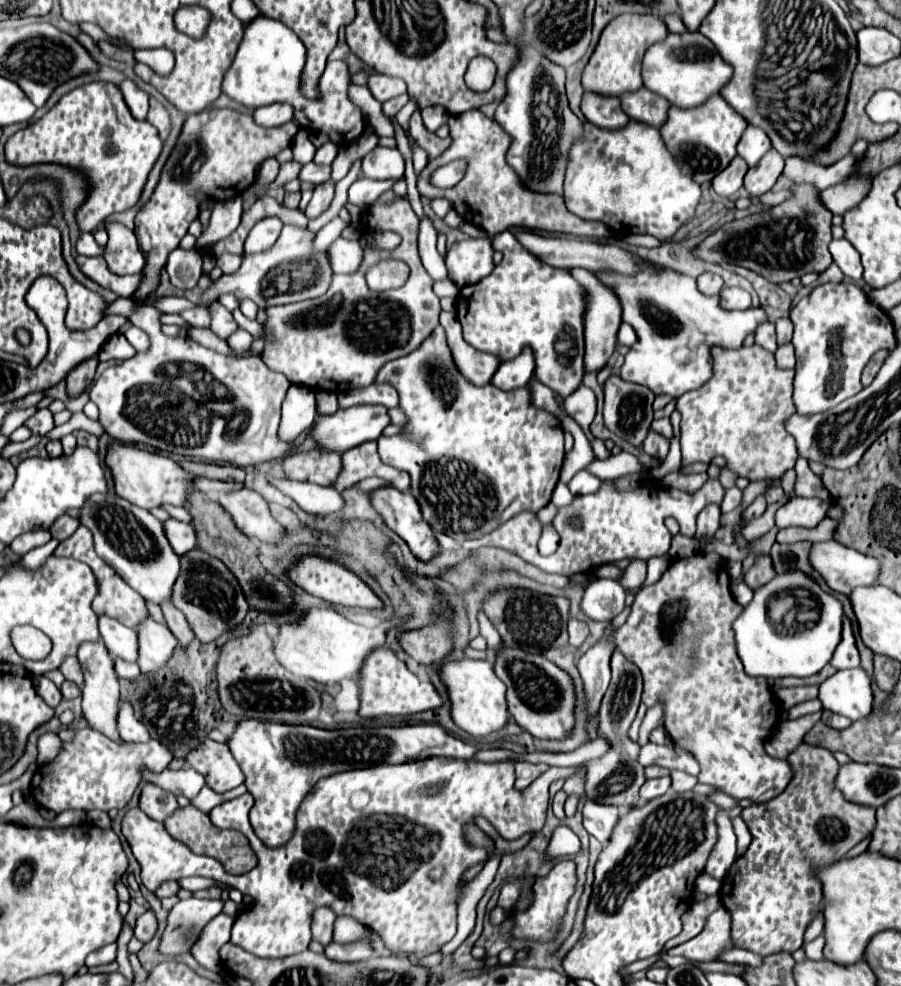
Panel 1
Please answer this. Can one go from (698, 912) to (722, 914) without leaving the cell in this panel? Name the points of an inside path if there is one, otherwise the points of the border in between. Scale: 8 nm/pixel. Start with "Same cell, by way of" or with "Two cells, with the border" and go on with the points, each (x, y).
Two cells, with the border (667, 952), (669, 949), (699, 935), (705, 928), (709, 915), (722, 906)

